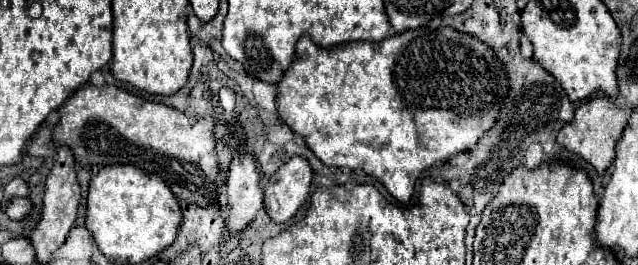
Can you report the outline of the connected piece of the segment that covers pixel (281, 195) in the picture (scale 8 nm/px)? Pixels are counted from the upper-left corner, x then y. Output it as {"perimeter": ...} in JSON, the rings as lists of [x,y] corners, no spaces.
{"perimeter":[[[292,157],[268,181],[264,209],[274,223],[288,221],[308,199],[312,169],[304,157]]]}

